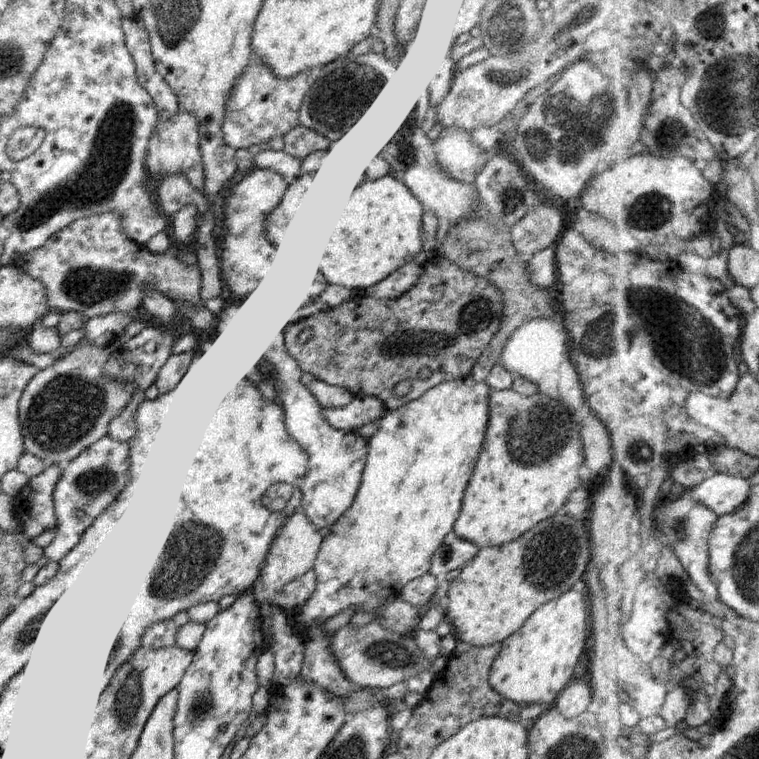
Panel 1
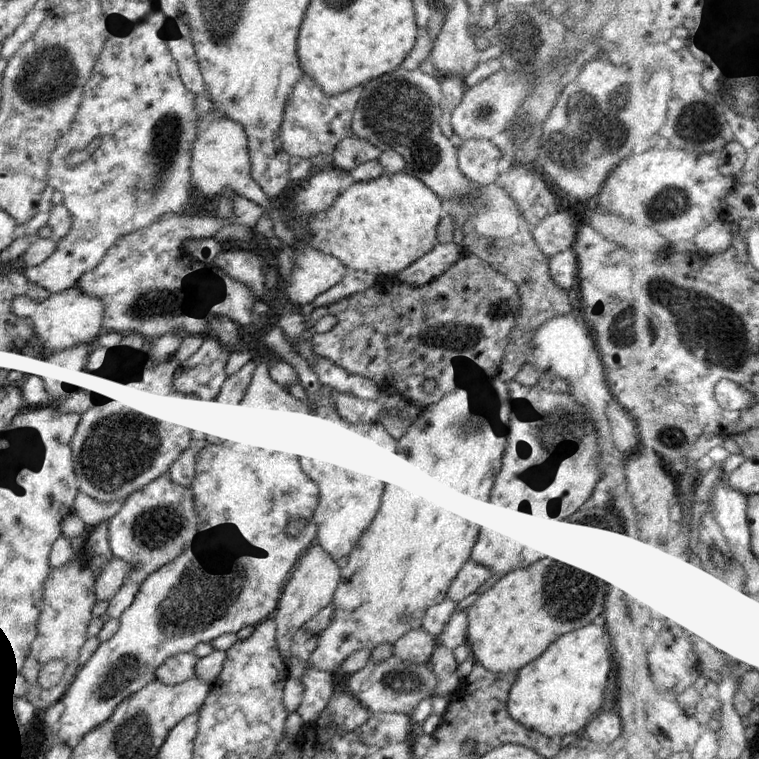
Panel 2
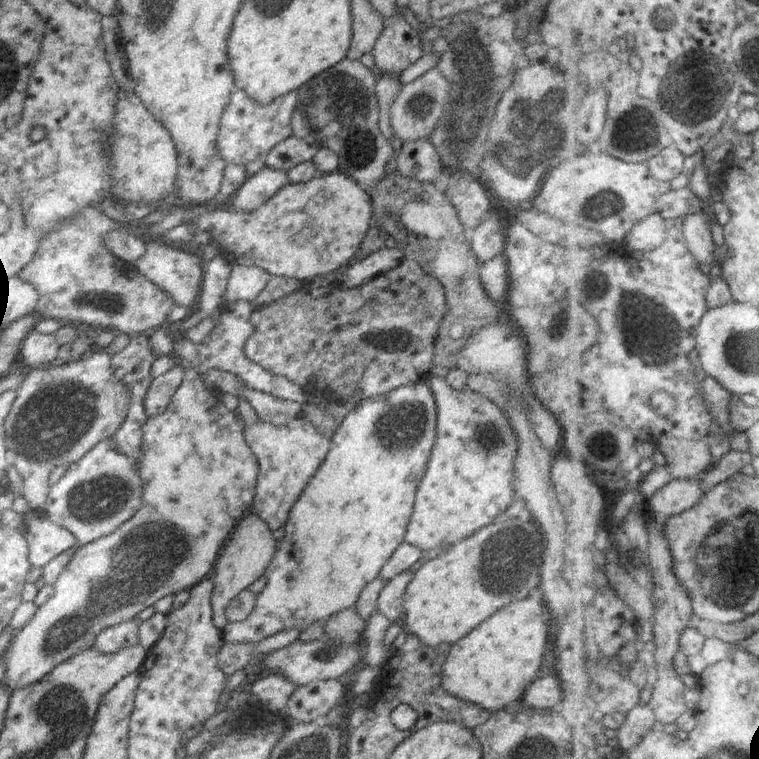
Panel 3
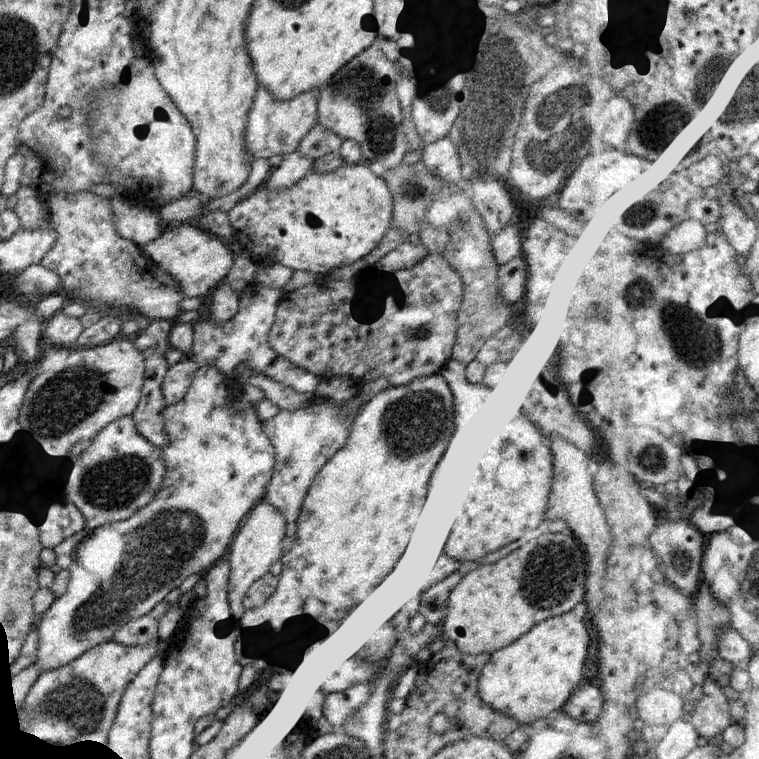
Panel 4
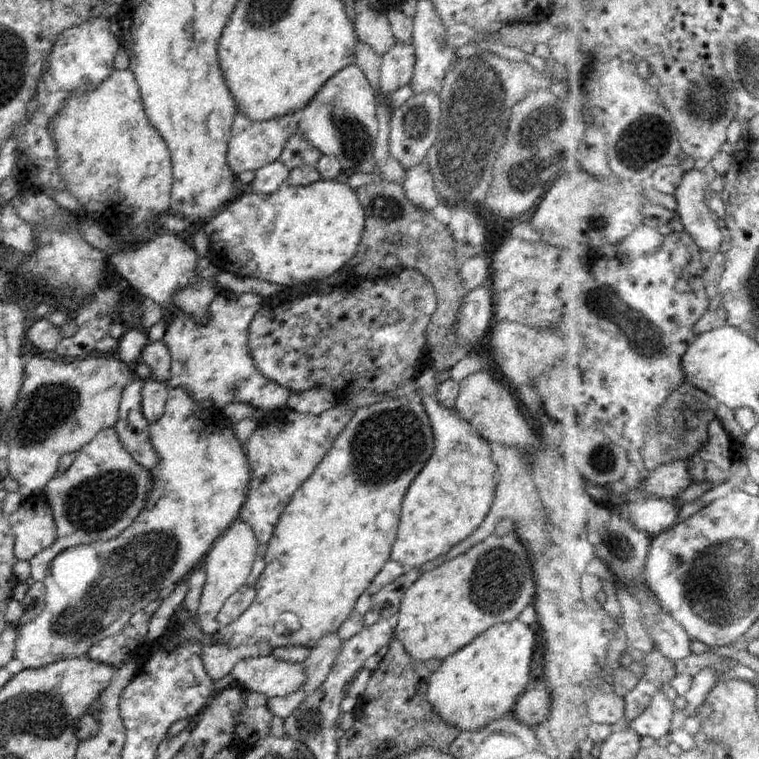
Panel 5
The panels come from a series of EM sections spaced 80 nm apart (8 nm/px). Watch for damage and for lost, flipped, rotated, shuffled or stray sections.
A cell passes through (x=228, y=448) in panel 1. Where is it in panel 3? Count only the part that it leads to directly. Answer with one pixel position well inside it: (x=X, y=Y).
(x=198, y=473)

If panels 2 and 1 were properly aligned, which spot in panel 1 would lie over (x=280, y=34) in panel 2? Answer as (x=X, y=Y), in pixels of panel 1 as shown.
(x=234, y=29)

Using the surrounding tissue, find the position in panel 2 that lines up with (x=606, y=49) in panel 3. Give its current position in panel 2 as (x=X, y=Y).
(x=671, y=42)

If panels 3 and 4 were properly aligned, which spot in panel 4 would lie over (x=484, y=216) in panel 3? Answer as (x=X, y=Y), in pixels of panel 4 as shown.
(x=507, y=208)

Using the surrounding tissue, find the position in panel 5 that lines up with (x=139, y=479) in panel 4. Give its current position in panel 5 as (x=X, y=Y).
(x=119, y=496)

